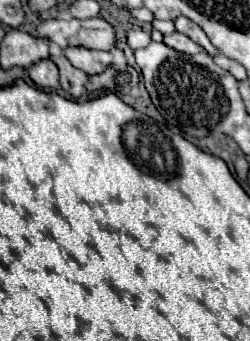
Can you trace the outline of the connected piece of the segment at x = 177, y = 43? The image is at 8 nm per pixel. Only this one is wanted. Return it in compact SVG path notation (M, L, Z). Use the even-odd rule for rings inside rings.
M172 32L168 36L164 36L164 44L178 50L178 52L184 52L184 54L198 54L198 52L204 52L204 48L200 48L196 42L192 42L188 36L180 34L180 32Z

